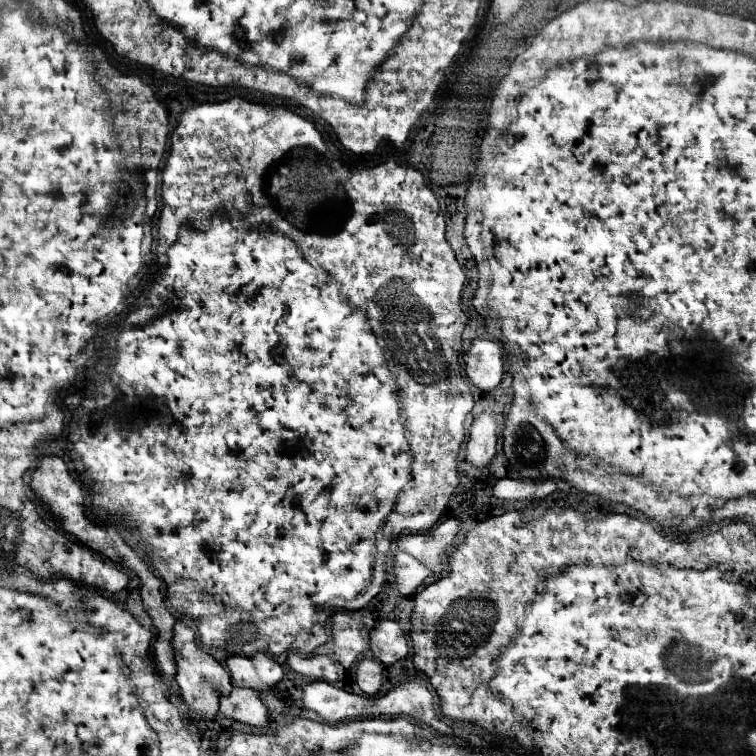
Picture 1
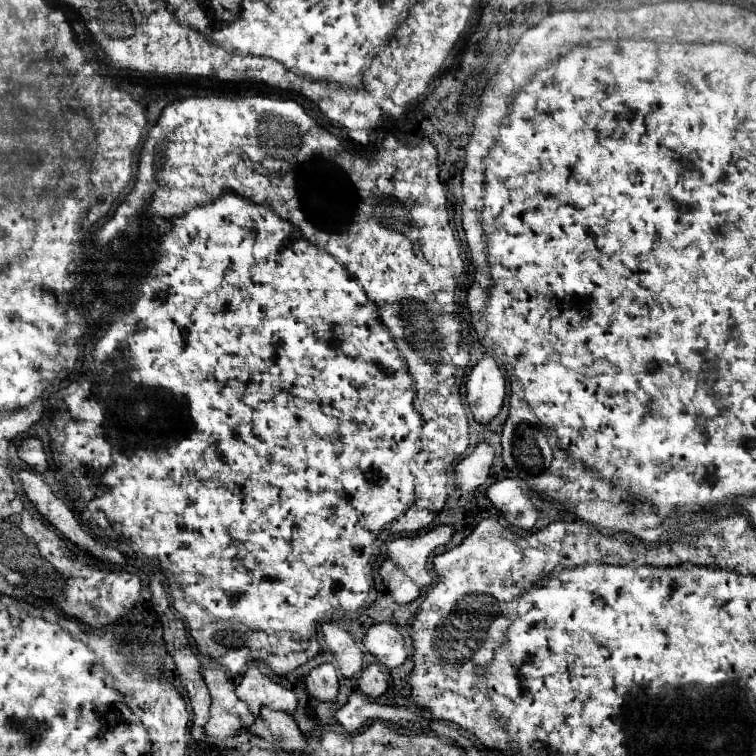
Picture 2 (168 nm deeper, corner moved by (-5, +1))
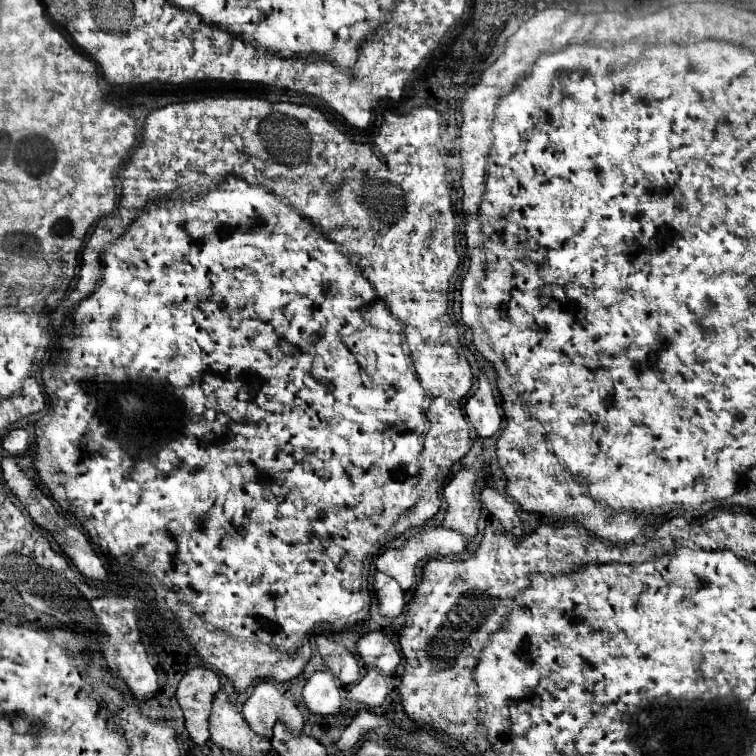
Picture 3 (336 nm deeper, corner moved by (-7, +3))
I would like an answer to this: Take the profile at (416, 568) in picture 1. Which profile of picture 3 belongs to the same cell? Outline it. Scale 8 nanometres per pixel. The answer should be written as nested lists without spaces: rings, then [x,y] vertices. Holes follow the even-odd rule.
[[[376,572],[374,576],[374,588],[380,600],[380,612],[386,618],[396,618],[404,606],[406,606],[406,592],[398,586],[396,580],[392,580],[390,576]]]

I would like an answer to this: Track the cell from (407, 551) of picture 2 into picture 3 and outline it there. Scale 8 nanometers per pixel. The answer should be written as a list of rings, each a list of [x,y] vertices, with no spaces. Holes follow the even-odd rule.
[[[430,526],[430,528],[420,530],[418,534],[410,536],[400,548],[390,548],[384,554],[380,554],[376,560],[376,568],[380,572],[388,574],[390,578],[394,578],[402,590],[410,590],[416,582],[416,566],[422,560],[428,560],[432,556],[452,556],[452,554],[460,554],[462,550],[464,550],[464,538],[460,536],[460,532],[448,530],[444,526]]]

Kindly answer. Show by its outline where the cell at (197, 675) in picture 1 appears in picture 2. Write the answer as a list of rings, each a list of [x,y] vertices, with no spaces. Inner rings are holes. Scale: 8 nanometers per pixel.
[[[204,670],[204,680],[212,696],[210,718],[204,726],[212,738],[230,738],[254,722],[246,704],[236,696],[234,682],[222,670]]]

